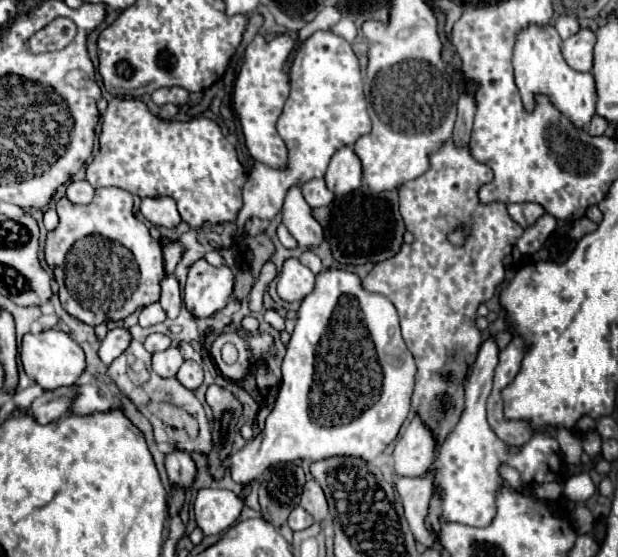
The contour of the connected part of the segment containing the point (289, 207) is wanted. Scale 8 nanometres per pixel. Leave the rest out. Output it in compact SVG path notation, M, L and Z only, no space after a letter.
M295 185L289 189L283 205L283 225L297 239L299 247L315 249L323 243L323 227L315 221L311 207L301 195L301 187Z

